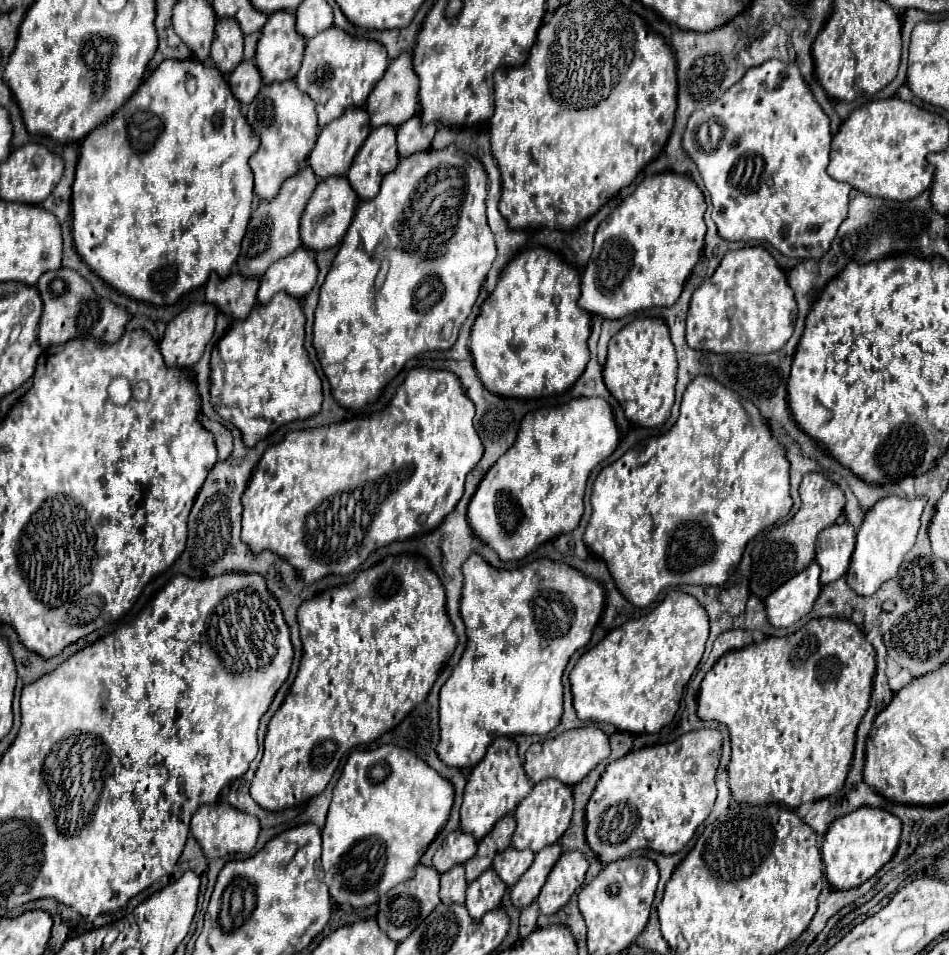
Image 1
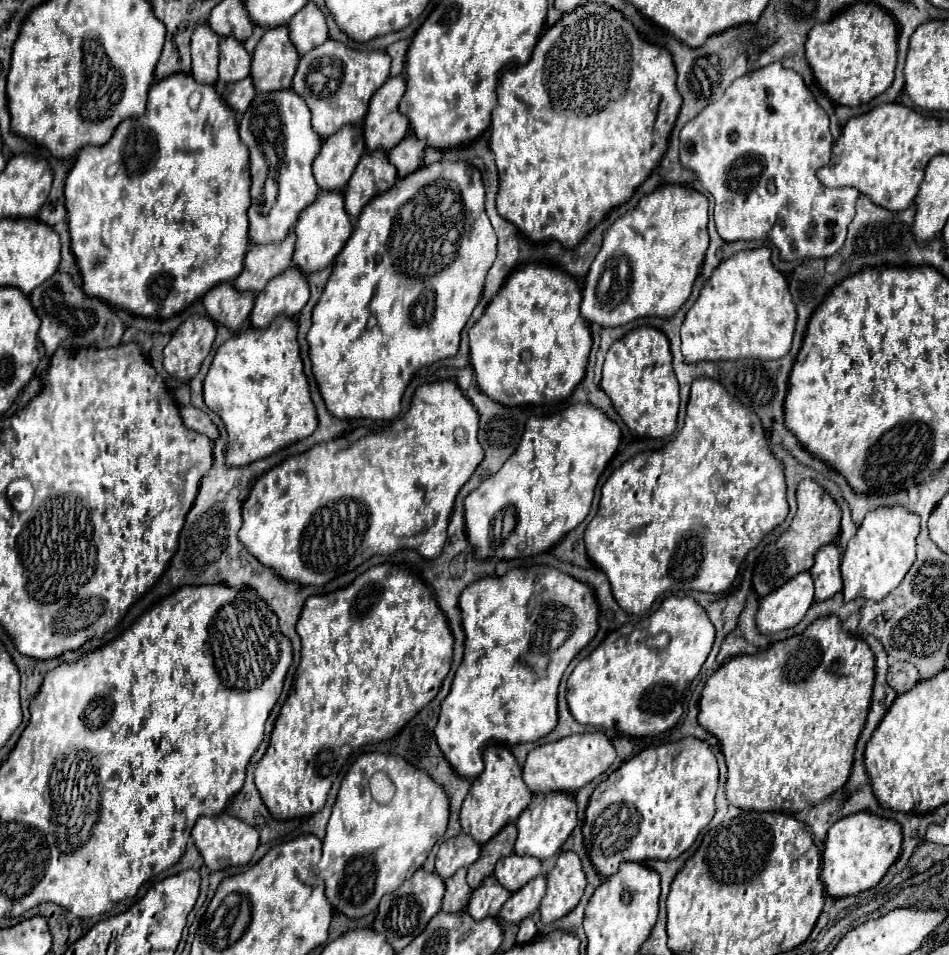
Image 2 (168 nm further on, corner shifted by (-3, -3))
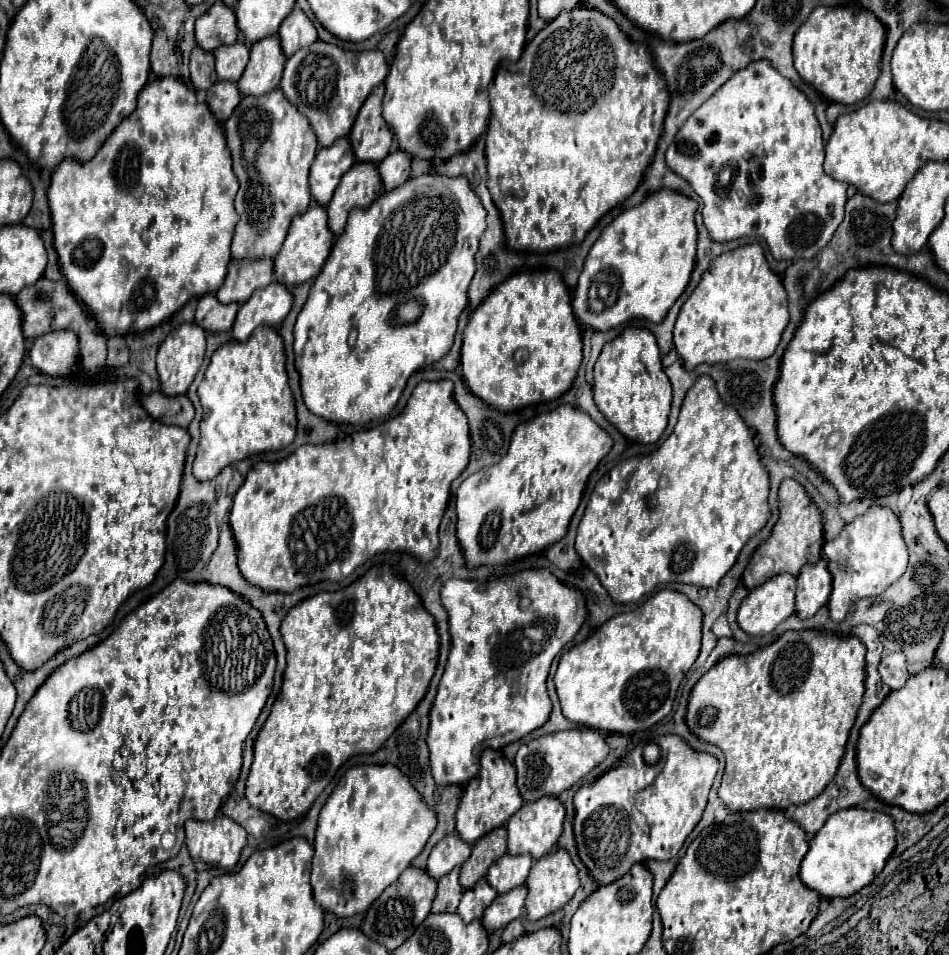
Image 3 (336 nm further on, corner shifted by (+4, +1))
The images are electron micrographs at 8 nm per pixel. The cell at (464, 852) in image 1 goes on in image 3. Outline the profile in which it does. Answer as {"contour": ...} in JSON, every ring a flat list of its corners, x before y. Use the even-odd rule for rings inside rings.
{"contour":[[457,833,445,835,431,851,427,859,427,873,435,879,447,875,455,865,463,865,471,855,471,845,465,843]]}

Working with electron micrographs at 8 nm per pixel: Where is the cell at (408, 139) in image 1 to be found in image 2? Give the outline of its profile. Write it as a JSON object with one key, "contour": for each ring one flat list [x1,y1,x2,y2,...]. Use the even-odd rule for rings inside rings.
{"contour":[[408,135,392,151,388,151,388,159,396,167,398,177,410,175,412,171,420,169,424,159,424,147,426,147,424,141,416,139,414,135]]}

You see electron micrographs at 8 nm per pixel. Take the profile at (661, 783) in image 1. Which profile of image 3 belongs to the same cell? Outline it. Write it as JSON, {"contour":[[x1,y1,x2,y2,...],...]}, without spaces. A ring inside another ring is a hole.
{"contour":[[679,735,657,737,661,749,661,759,655,765,643,761,643,747,635,747,627,757,619,761,617,767,603,773,593,783,585,783,573,797,575,803,575,841,581,861,587,865,591,877,599,885,607,885,621,875,625,875,633,863,643,863,649,859,667,861,679,853,685,839,693,827,701,821,701,815,707,805,707,795,713,785,715,773,719,769,717,759,711,753,695,751]]}

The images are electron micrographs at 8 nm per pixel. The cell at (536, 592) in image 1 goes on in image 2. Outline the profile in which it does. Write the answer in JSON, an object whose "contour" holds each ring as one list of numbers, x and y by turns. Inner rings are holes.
{"contour":[[548,565,512,569,504,577,482,577,460,593,460,613,464,623,464,659,452,681,452,689,442,701,436,739,448,763,466,779,476,779,484,769,482,753,492,743,518,745,546,737,558,723,558,683,580,649,598,631,598,603,592,589,574,577]]}

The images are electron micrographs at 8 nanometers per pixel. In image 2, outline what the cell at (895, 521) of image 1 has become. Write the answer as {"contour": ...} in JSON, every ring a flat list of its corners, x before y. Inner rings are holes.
{"contour":[[880,507,870,511,858,533,848,541,848,547,842,555,842,579,844,579,844,603,864,597,870,601,884,599,894,591,912,563,916,561,916,535,920,531,920,517,906,511,904,507]]}

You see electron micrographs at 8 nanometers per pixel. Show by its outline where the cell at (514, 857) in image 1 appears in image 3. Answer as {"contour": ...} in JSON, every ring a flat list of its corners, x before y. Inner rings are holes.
{"contour":[[505,853,501,859,497,859,489,867,487,879,497,889,497,893,507,893,527,881,531,865,533,865,533,857,529,857,529,855]]}

